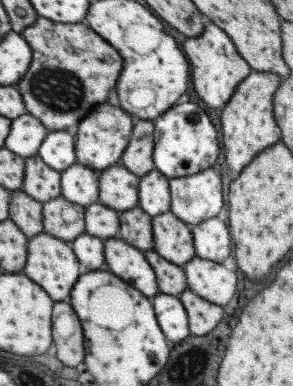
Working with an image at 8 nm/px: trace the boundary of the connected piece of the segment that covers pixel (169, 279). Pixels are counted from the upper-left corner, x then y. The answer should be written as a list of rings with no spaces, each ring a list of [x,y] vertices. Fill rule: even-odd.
[[[153,249],[146,251],[144,257],[155,273],[159,293],[176,296],[186,289],[185,275],[181,266],[162,259]]]

